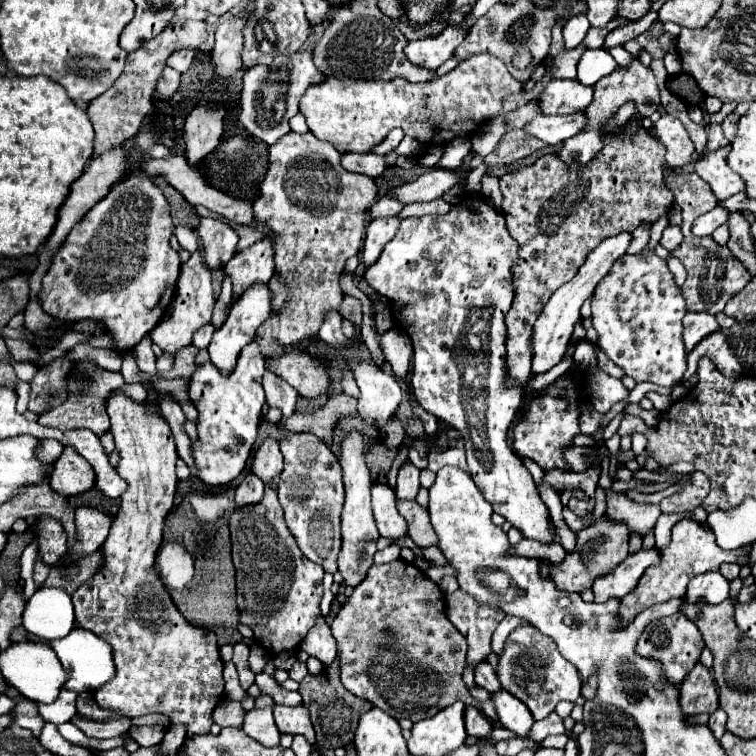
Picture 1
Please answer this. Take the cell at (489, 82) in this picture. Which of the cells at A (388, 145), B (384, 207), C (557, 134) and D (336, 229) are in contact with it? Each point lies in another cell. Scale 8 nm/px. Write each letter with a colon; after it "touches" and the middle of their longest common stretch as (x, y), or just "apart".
A: touches (388, 134)
B: apart
C: apart
D: touches (325, 140)

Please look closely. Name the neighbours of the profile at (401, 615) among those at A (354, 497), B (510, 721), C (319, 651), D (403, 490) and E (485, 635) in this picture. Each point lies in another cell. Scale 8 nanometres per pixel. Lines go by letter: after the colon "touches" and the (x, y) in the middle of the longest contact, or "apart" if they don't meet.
A: touches (365, 577)
B: touches (495, 709)
C: touches (334, 641)
D: apart
E: touches (456, 630)

